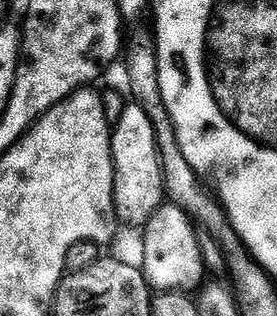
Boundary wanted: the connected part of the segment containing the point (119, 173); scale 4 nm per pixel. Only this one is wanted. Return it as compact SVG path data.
M126 103L123 118L111 128L113 155L113 201L122 225L140 229L160 210L166 199L165 174L161 169L161 151L157 148L155 126L143 105Z

